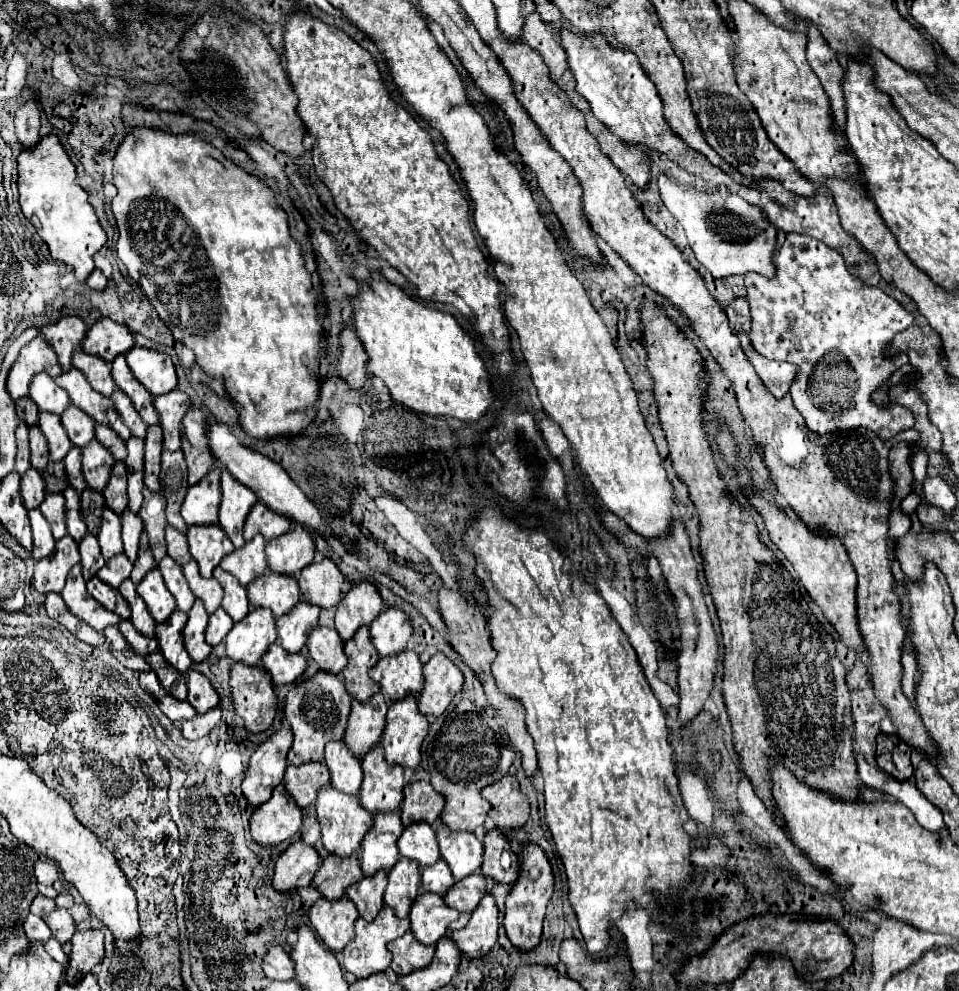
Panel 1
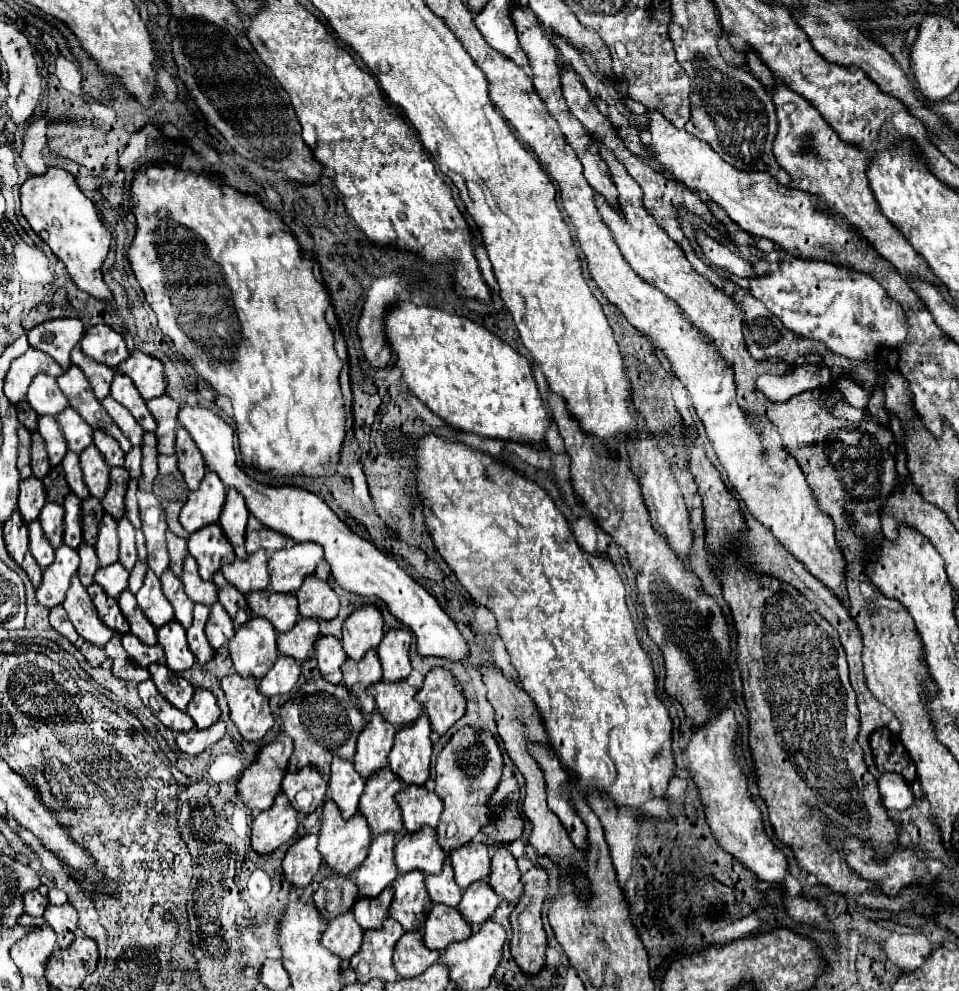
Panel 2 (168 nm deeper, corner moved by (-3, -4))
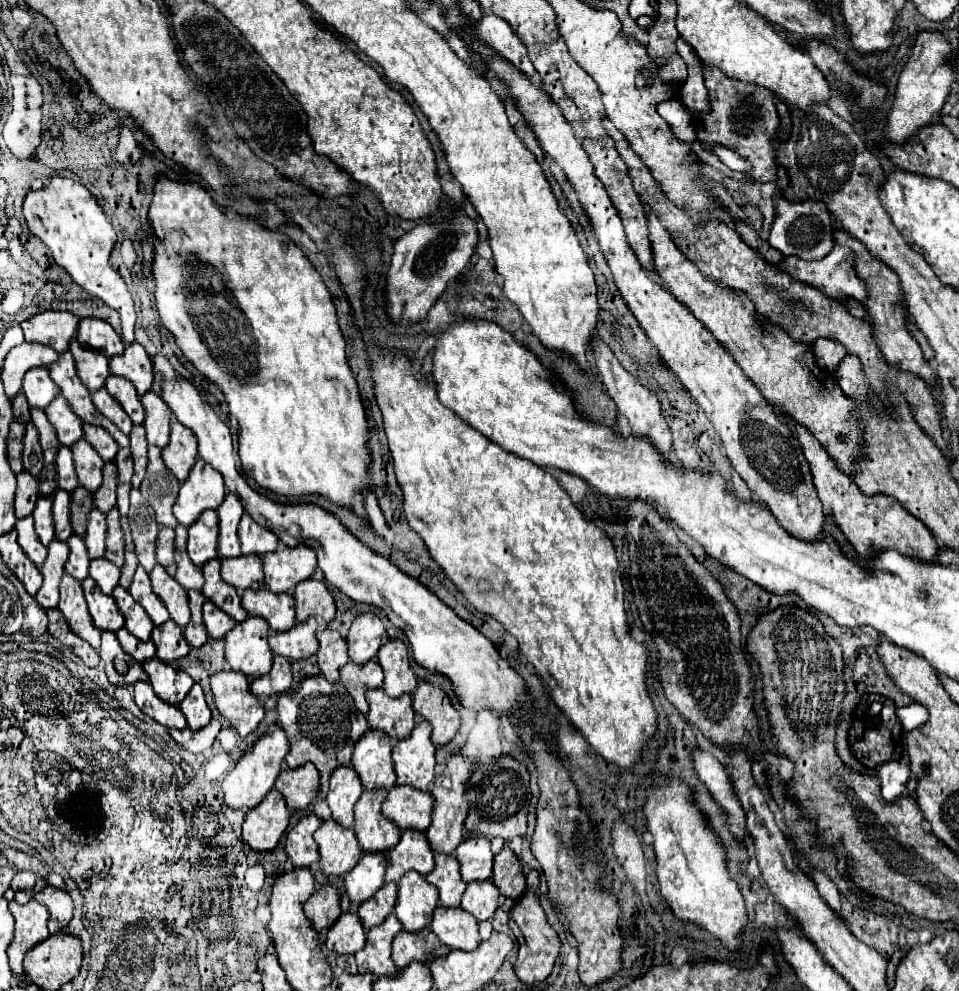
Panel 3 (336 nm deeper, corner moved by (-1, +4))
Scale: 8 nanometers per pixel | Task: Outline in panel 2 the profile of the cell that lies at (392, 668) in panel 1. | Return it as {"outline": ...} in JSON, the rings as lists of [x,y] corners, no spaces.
{"outline":[[[381,681],[369,687],[369,695],[377,701],[377,711],[399,729],[411,725],[423,713],[421,703],[415,701],[415,693],[417,689],[413,689],[405,681]]]}

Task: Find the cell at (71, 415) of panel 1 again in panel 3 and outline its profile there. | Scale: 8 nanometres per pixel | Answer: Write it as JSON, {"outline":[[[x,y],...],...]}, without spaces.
{"outline":[[[63,395],[55,397],[47,407],[45,413],[51,421],[51,425],[57,431],[57,437],[61,445],[73,445],[83,437],[83,421],[73,413],[71,405]]]}

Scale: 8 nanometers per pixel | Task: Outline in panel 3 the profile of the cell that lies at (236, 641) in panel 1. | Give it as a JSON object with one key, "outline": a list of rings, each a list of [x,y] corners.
{"outline":[[[247,617],[225,635],[225,659],[233,671],[261,677],[271,669],[273,653],[267,643],[269,625],[263,617]]]}

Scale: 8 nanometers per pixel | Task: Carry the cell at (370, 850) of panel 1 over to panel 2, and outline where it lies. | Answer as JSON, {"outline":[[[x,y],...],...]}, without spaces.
{"outline":[[[393,833],[375,837],[367,859],[355,873],[355,885],[363,897],[377,897],[385,887],[397,879],[397,867],[393,861]]]}

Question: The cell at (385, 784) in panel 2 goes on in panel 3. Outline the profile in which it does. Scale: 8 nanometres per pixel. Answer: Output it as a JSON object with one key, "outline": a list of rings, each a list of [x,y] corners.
{"outline":[[[365,789],[355,805],[353,831],[365,851],[391,849],[401,837],[401,829],[381,813],[385,795],[387,789]]]}

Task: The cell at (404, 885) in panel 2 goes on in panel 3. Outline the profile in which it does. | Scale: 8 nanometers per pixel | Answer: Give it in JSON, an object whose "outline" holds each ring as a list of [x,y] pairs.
{"outline":[[[409,871],[397,883],[395,915],[403,929],[425,929],[431,923],[431,913],[437,907],[437,889],[415,871]]]}

